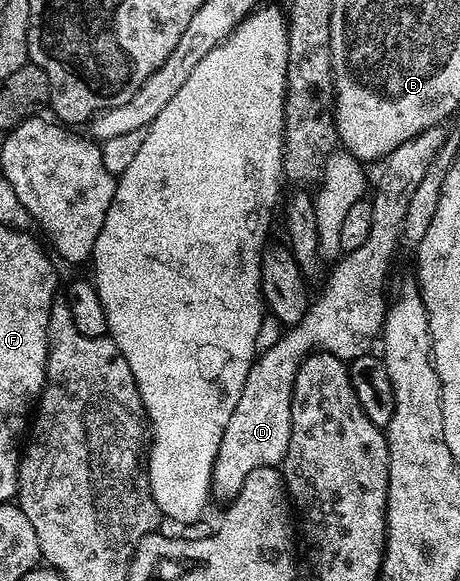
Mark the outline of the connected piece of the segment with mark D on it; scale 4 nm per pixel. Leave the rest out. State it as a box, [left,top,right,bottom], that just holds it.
[211,126,444,501]

